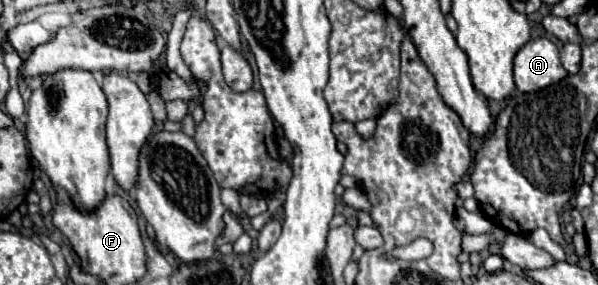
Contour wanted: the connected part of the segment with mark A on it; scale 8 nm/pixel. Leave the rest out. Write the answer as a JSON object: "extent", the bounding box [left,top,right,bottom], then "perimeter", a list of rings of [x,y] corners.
{"extent":[513,38,567,92],"perimeter":[[[547,38],[529,40],[519,48],[513,60],[513,74],[519,92],[535,92],[557,84],[567,76],[557,46]]]}

